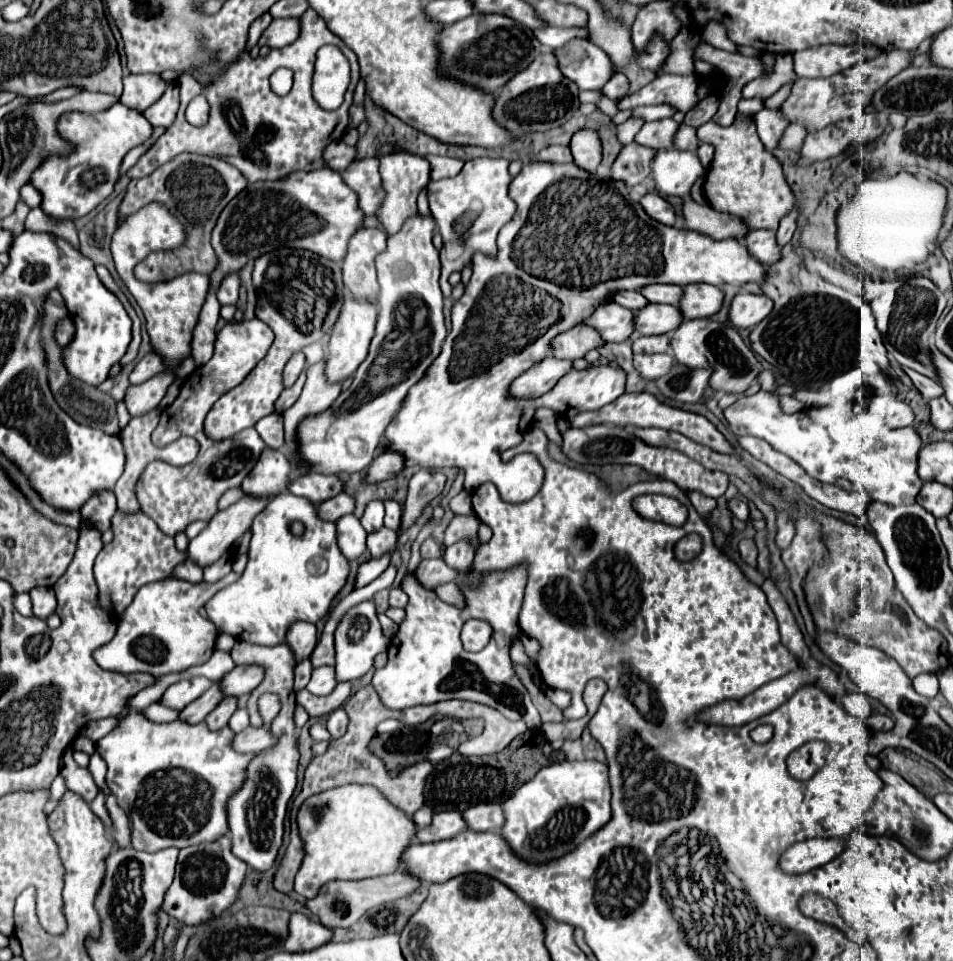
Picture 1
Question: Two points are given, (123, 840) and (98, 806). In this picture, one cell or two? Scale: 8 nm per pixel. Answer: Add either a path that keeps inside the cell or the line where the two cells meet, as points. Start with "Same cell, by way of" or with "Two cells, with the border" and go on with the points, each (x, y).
Two cells, with the border (106, 798), (107, 811), (109, 812), (109, 815), (112, 819), (112, 828), (108, 829)

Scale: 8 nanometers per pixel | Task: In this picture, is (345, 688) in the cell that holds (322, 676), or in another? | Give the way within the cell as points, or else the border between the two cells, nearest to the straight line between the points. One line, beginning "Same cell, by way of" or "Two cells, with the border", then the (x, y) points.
Two cells, with the border (307, 688), (311, 693), (313, 693), (313, 695), (323, 696), (328, 695), (330, 692), (333, 692), (333, 689), (337, 686), (337, 683)

